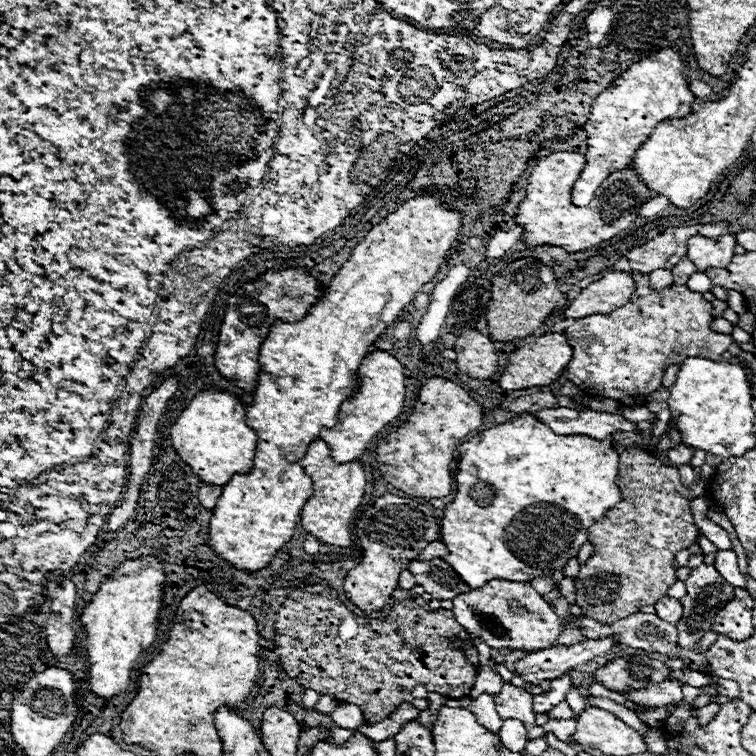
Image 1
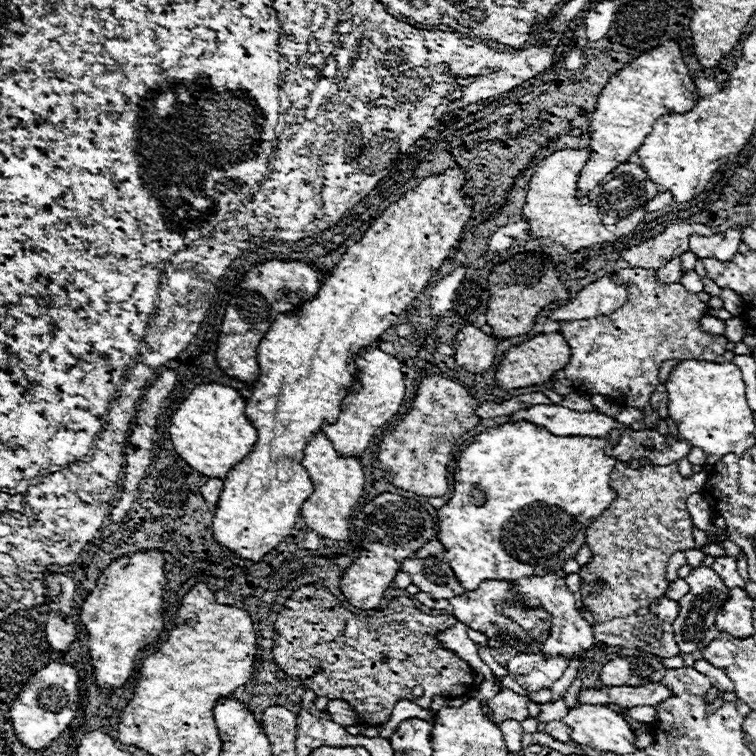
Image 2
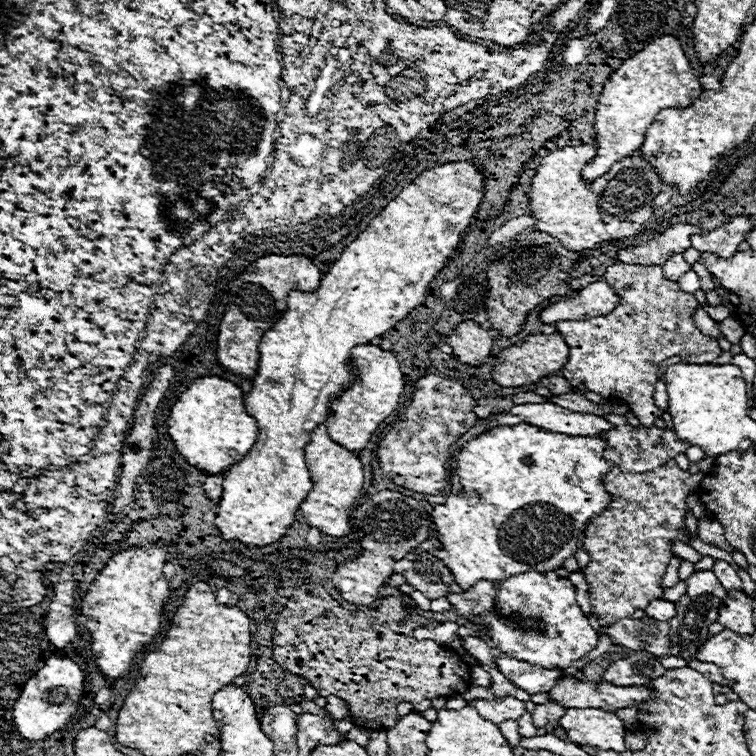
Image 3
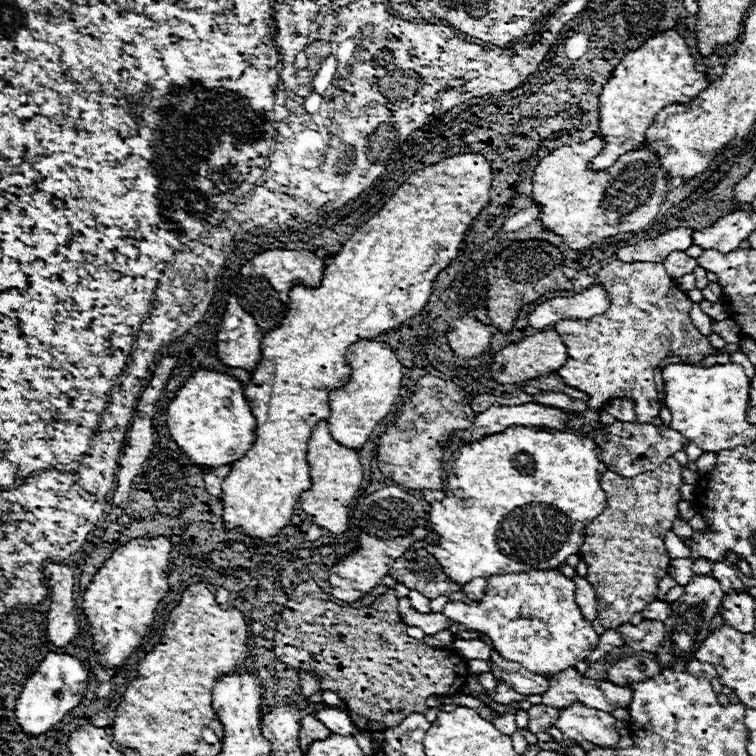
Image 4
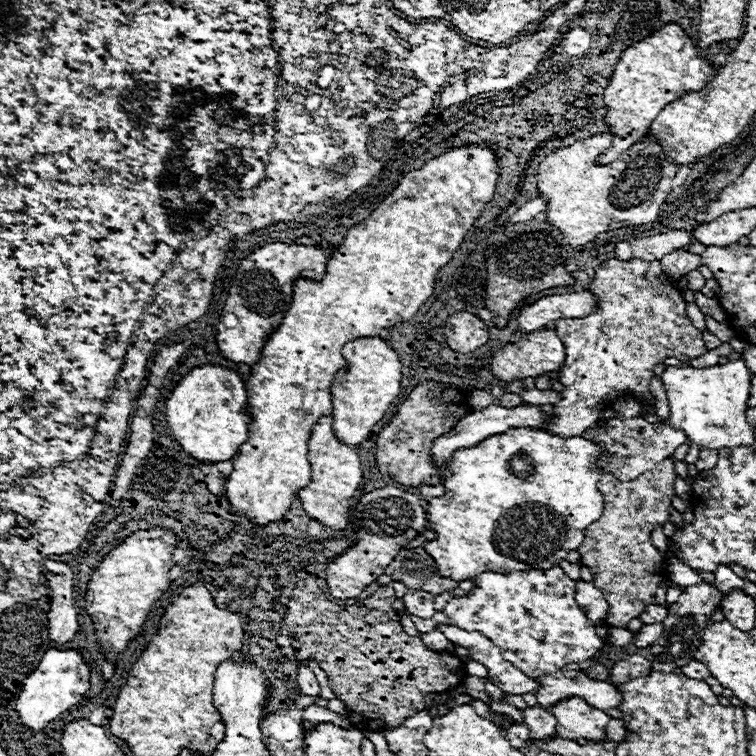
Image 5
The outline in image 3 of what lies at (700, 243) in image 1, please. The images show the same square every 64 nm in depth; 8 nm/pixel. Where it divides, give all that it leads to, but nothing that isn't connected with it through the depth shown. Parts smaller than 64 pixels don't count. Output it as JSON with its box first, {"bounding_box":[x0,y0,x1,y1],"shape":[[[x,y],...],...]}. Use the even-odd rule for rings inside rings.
{"bounding_box":[692,216,754,258],"shape":[[[736,216],[732,222],[728,222],[722,228],[716,228],[708,234],[692,234],[692,248],[696,248],[700,254],[710,252],[716,254],[720,258],[730,258],[738,252],[738,244],[744,242],[746,234],[752,230],[754,226],[750,224],[750,218],[744,216]]]}

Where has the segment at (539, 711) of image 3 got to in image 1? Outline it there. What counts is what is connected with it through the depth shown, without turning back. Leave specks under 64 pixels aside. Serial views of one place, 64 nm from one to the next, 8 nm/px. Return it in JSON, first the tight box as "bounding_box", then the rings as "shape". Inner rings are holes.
{"bounding_box":[548,702,576,720],"shape":[[[560,702],[558,706],[554,706],[554,708],[548,712],[548,716],[550,716],[550,718],[564,718],[564,720],[568,720],[568,718],[574,718],[576,714],[574,714],[574,710],[572,710],[566,702]]]}

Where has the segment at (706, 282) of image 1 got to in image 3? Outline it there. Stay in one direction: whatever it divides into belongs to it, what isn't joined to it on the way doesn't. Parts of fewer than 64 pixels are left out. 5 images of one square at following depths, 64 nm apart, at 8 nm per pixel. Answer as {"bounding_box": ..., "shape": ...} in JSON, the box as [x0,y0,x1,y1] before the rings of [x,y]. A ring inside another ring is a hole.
{"bounding_box":[678,270,700,294],"shape":[[[688,270],[688,272],[678,280],[678,284],[680,284],[682,290],[686,290],[686,292],[690,292],[690,294],[694,294],[696,290],[700,290],[700,280],[698,280],[696,272],[692,272],[692,270]]]}

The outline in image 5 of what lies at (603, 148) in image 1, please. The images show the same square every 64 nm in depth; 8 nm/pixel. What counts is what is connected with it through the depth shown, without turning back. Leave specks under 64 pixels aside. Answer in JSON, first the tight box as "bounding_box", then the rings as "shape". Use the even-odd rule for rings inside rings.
{"bounding_box":[596,24,716,164],"shape":[[[666,24],[652,36],[632,44],[616,64],[614,74],[602,94],[606,106],[604,122],[614,138],[612,146],[598,156],[596,164],[614,162],[624,150],[638,144],[648,134],[652,120],[666,104],[678,100],[688,90],[698,92],[712,82],[714,76],[716,72],[712,66],[708,66],[708,62],[696,54],[696,46],[678,24]]]}

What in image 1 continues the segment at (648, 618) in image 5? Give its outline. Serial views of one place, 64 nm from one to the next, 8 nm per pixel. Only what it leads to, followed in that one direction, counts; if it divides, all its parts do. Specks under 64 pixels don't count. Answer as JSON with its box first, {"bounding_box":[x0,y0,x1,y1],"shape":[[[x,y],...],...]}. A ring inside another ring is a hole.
{"bounding_box":[654,596,684,624],"shape":[[[666,596],[666,600],[656,602],[654,608],[656,608],[656,614],[662,616],[662,620],[670,620],[672,624],[678,624],[678,620],[682,618],[682,612],[684,612],[680,600],[670,598],[670,596]]]}

